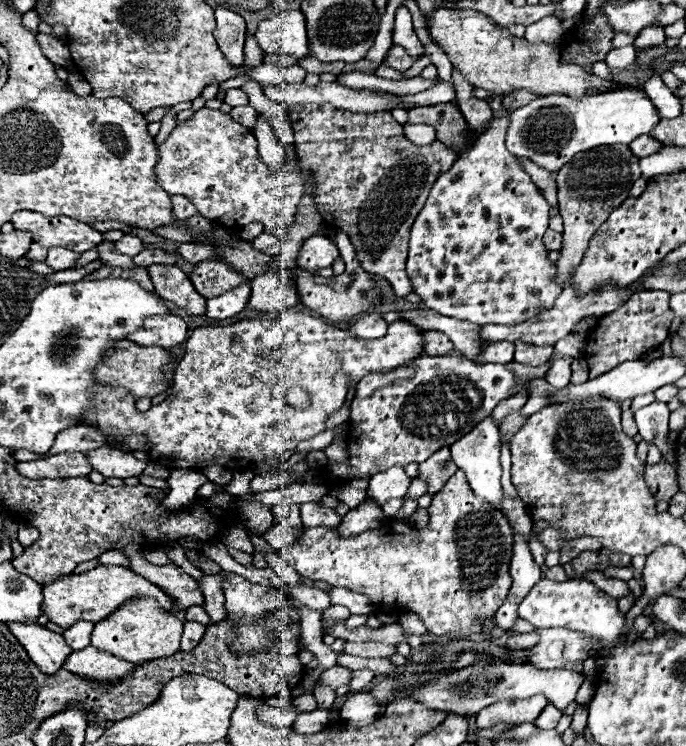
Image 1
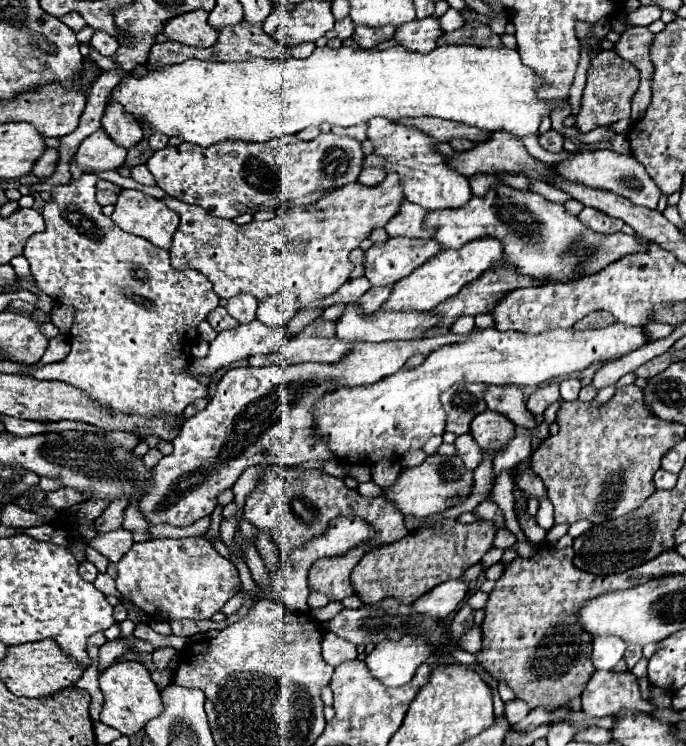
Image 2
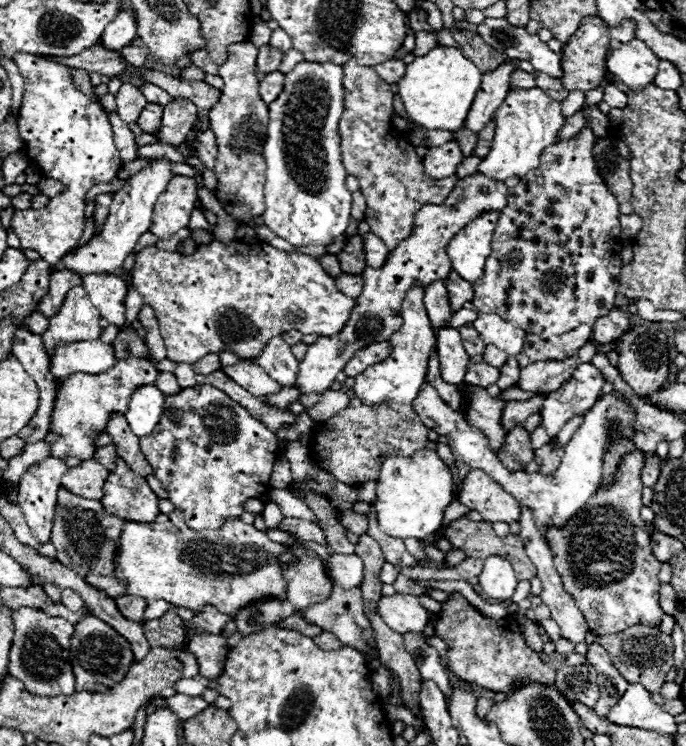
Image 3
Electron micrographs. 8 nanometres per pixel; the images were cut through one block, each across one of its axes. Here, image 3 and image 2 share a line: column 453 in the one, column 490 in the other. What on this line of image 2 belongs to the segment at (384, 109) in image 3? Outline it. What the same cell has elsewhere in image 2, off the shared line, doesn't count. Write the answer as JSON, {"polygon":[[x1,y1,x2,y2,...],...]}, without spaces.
{"polygon":[[476,174,472,178,468,178,468,184,470,184,470,190,474,196,484,196,488,190,492,190,494,186,502,184,496,176,484,176,484,174]]}

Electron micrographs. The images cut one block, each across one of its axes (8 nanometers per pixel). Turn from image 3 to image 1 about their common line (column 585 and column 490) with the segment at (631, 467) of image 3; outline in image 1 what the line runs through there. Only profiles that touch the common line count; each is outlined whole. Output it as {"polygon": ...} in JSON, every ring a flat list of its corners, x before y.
{"polygon":[[458,470,452,478,448,478,444,488,434,494,426,528,414,528,402,520,390,518,380,528,350,538,340,538,334,528,308,528,304,536,284,552,284,560,300,576,364,594,378,608,408,608,418,614,428,632,436,636,442,636,446,632,470,636,480,634,480,626,474,620,478,616,496,614,510,590,508,564,512,556,512,542,512,530,504,514,488,502,476,498,466,482,464,472]]}

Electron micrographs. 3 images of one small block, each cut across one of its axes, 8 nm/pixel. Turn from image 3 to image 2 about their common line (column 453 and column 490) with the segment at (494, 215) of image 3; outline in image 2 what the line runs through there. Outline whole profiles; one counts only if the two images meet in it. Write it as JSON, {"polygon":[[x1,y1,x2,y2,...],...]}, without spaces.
{"polygon":[[480,238,476,242,468,242,458,250,444,250,424,266,416,268,414,274,408,274,408,278,396,282,390,298,382,304,382,310,432,310,446,298,458,294,468,282,476,280,482,272,492,270,494,262,498,260,502,260,502,244,494,238]]}

